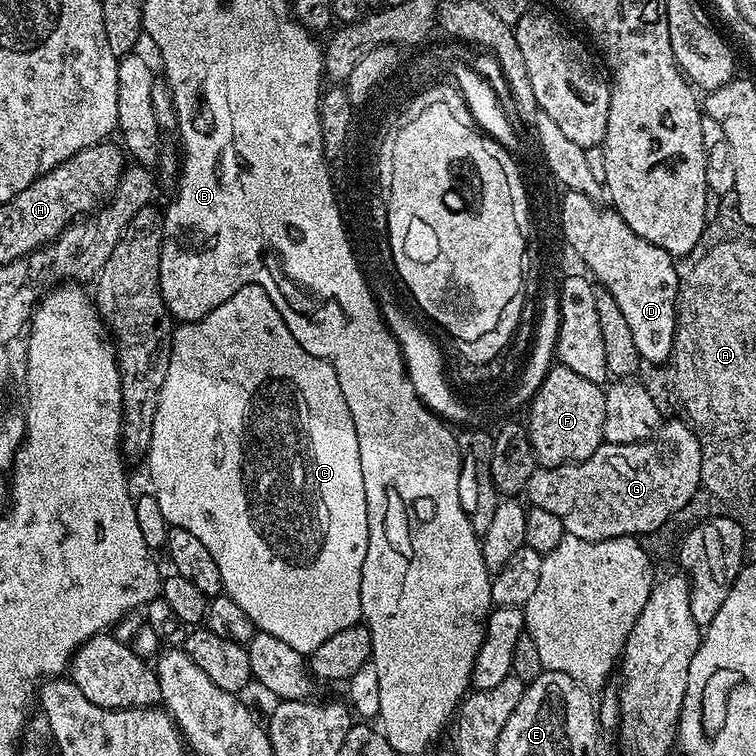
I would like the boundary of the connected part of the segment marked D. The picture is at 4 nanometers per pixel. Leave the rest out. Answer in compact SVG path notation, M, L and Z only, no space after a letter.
M581 192L580 198L575 202L564 202L564 227L569 227L568 237L575 245L574 251L585 265L588 263L587 271L608 288L614 301L618 302L618 307L630 326L631 337L634 338L641 361L652 366L665 363L666 358L672 355L672 343L676 337L676 293L680 286L677 261L665 248L659 248L657 244L651 244L649 240L636 234L617 214L615 208L603 208L599 199L589 198L585 192Z

